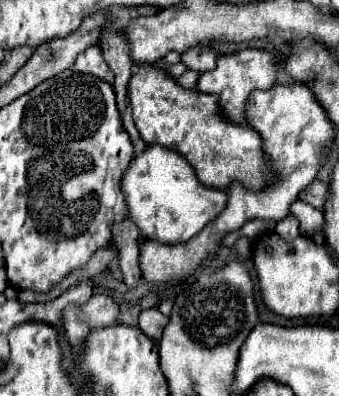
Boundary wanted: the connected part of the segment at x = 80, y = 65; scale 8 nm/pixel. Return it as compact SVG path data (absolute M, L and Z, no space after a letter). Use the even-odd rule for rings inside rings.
M92 45L86 51L82 51L82 55L78 55L74 61L74 69L78 73L94 75L106 83L114 83L114 73L108 69L106 61L102 59L102 51L98 45Z

